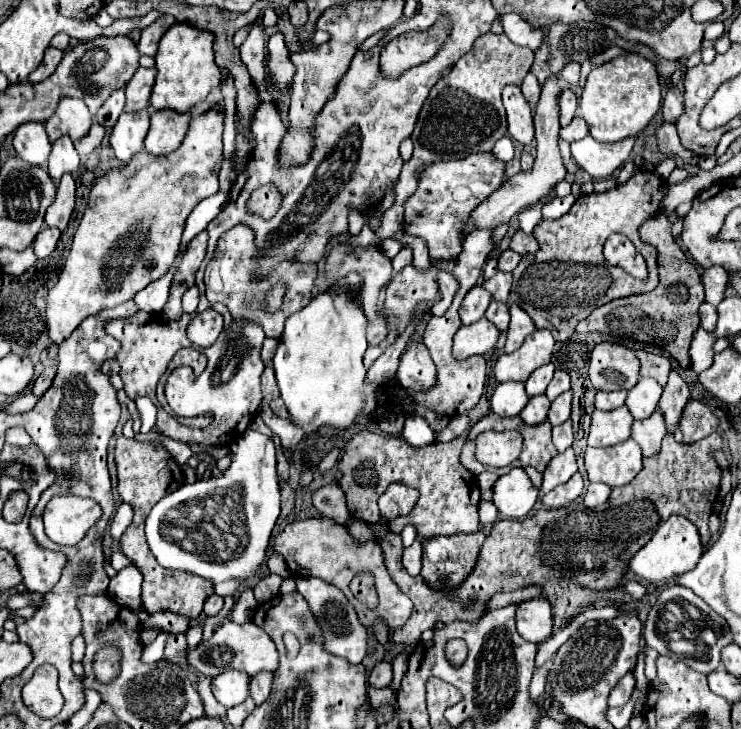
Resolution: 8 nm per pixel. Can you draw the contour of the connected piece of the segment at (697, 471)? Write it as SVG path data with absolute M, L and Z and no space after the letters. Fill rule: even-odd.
M667 434L661 450L653 458L643 458L643 470L629 484L611 490L609 500L595 510L585 508L581 502L573 502L563 508L539 510L525 520L495 522L473 572L451 592L431 588L423 576L409 576L402 564L404 546L401 536L389 532L379 540L387 572L415 604L405 626L393 632L393 640L397 644L421 642L421 634L427 628L433 628L439 620L445 624L453 620L475 624L487 612L487 602L493 594L515 592L547 580L573 580L589 590L617 588L627 574L633 552L637 552L637 548L641 548L641 544L645 544L657 530L657 524L671 514L689 518L699 528L703 544L707 546L711 540L707 520L713 512L721 480L721 468L713 452L721 448L723 442L719 434L711 434L709 438L687 446L675 442L673 436ZM471 594L477 594L477 604L473 606L473 612L463 612Z

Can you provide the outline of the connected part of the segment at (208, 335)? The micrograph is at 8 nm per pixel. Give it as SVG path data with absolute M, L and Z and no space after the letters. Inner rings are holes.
M208 308L199 313L190 322L187 328L187 337L195 346L209 346L213 340L217 340L219 332L223 330L224 319L219 312Z

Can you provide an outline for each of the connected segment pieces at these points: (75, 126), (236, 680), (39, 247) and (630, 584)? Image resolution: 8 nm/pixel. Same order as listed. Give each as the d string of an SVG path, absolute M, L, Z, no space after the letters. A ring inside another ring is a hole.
M61 98L55 114L45 122L49 140L57 140L67 134L71 140L83 138L91 128L91 112L83 100Z
M223 672L221 676L215 676L211 682L211 690L219 704L225 708L233 708L241 704L249 696L249 676L245 672Z
M47 226L41 234L37 234L37 238L33 242L33 250L35 250L37 258L47 258L55 250L59 234L61 234L61 230L59 228L51 228L51 226Z
M629 580L623 586L623 592L631 594L634 599L640 600L646 594L646 588L635 580Z

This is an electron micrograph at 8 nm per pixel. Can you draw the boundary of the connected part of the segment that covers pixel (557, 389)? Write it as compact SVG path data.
M555 370L555 376L553 380L549 382L547 390L545 390L545 396L549 400L555 400L559 394L563 394L565 390L571 388L571 380L569 380L569 374L565 370Z

